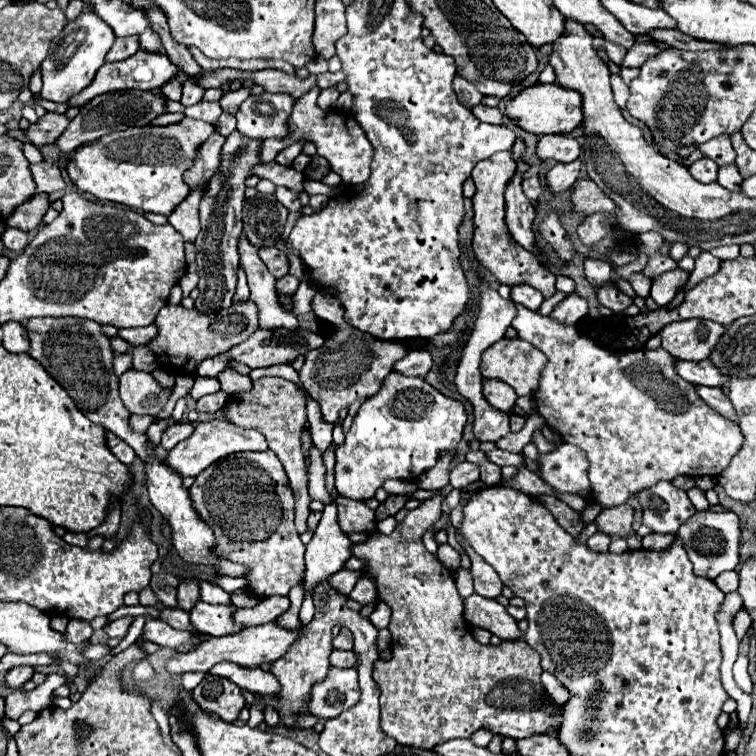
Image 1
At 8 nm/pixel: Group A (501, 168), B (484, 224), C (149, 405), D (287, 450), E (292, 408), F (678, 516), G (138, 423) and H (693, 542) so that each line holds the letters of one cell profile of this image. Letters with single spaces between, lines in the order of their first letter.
A B
C
D E
F
G
H

